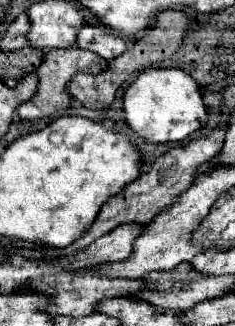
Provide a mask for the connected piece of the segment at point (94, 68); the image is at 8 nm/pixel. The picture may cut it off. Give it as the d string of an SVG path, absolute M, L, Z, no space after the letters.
M64 48L64 50L50 50L44 54L42 64L36 70L38 76L38 90L34 94L34 98L30 98L28 102L20 104L16 114L20 120L40 120L40 118L48 118L54 116L56 112L64 112L70 104L70 94L66 92L66 84L70 82L70 78L78 72L88 72L88 74L100 74L102 70L106 70L108 62L98 58L98 54L94 52L86 52L86 50L78 50L74 48Z

